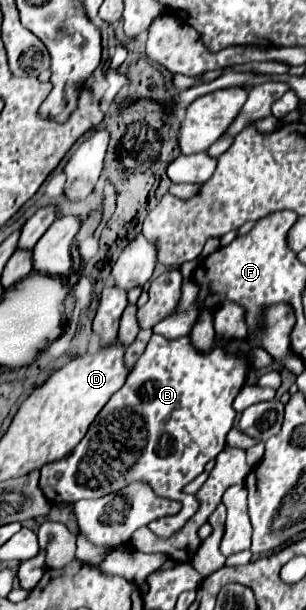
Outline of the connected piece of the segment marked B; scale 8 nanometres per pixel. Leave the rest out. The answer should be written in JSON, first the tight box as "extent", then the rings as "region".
{"extent":[41,334,249,538],"region":[[[153,334],[145,352],[135,362],[125,386],[111,396],[105,408],[97,414],[89,426],[85,438],[69,452],[69,456],[49,462],[41,468],[41,488],[51,504],[77,502],[81,498],[101,498],[109,492],[121,490],[121,486],[145,480],[159,496],[179,500],[183,504],[181,512],[169,518],[157,520],[151,532],[159,538],[169,538],[179,532],[185,522],[199,510],[199,500],[195,496],[183,494],[183,486],[195,480],[205,464],[213,460],[225,448],[225,436],[233,426],[235,410],[233,400],[243,388],[249,374],[249,358],[243,354],[229,354],[223,346],[213,346],[209,352],[199,352],[189,336],[169,340]]]}

